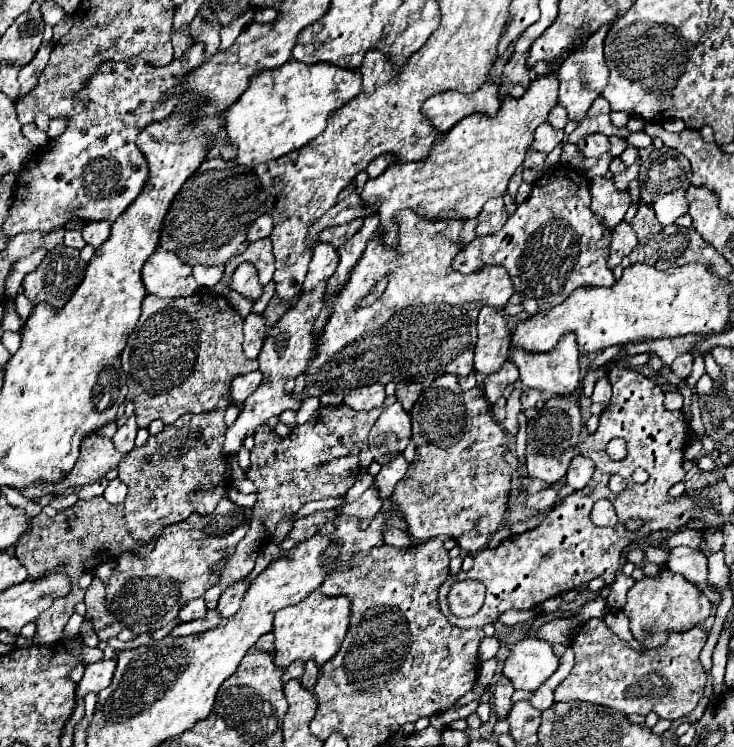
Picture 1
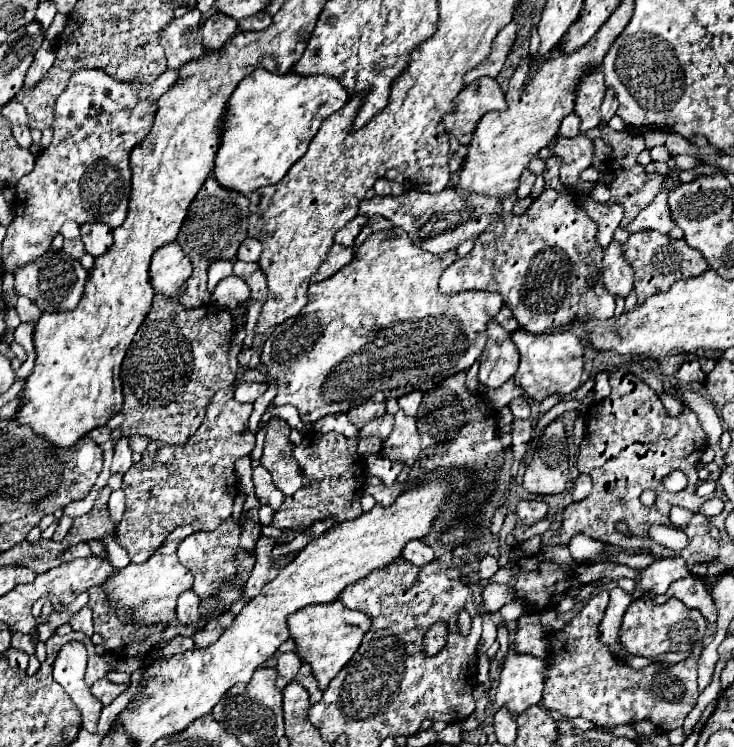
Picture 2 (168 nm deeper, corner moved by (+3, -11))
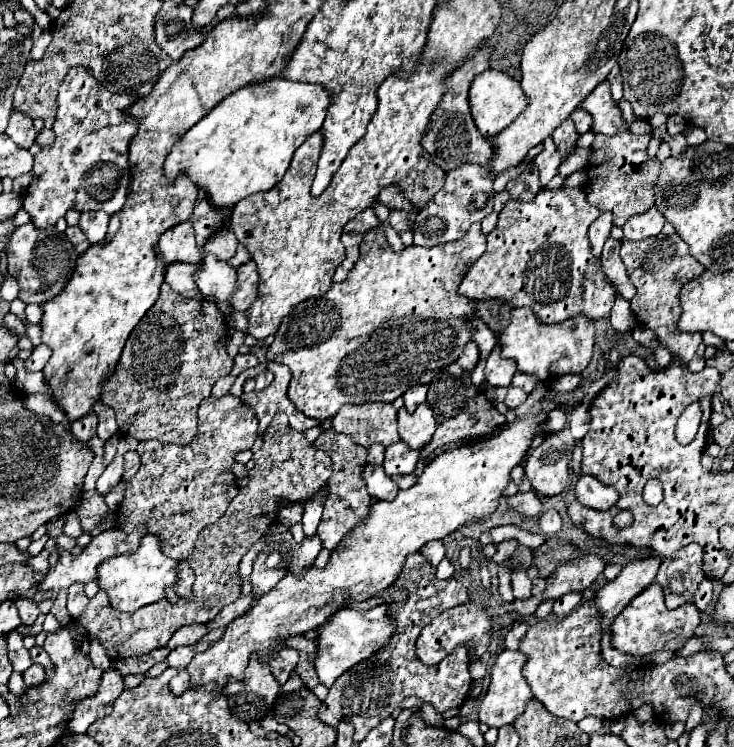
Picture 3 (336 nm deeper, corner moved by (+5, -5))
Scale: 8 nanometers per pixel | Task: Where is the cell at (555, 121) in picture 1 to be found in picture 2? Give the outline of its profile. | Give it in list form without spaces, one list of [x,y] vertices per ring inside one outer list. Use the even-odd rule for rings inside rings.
[[[568,114],[568,116],[562,120],[560,130],[558,130],[556,136],[562,136],[562,138],[574,138],[574,136],[580,134],[578,126],[580,126],[580,118],[578,118],[576,114]]]

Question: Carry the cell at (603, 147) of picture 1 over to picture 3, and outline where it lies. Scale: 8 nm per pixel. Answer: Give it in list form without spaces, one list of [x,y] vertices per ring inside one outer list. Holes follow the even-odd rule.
[[[566,118],[552,134],[554,144],[558,146],[560,152],[572,152],[576,148],[576,140],[578,140],[578,132],[574,128],[574,122],[570,118]]]

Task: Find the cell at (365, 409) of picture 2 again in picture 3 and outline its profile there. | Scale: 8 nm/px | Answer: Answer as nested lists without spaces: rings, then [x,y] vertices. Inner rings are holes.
[[[384,402],[350,404],[332,418],[332,426],[338,434],[350,436],[356,444],[364,448],[370,448],[374,442],[390,446],[400,440],[396,414],[398,410],[392,404]]]

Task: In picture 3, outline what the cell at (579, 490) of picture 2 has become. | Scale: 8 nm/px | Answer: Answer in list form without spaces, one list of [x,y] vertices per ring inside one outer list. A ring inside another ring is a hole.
[[[586,474],[580,476],[574,492],[580,504],[594,508],[594,510],[610,510],[620,498],[620,492],[616,488],[606,486],[594,476],[586,476]]]

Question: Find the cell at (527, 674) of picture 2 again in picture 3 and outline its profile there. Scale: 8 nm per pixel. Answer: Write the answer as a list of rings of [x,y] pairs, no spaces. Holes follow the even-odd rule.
[[[504,650],[494,666],[492,666],[492,672],[490,672],[490,686],[486,690],[486,696],[482,698],[480,702],[480,708],[478,708],[478,720],[488,724],[490,728],[502,728],[506,724],[512,724],[524,710],[526,702],[530,698],[534,698],[526,678],[522,676],[522,668],[526,664],[526,656],[522,652],[510,652],[510,650]]]

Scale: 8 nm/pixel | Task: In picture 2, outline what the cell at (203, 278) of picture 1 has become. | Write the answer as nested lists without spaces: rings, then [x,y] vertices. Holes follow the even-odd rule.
[[[216,260],[216,264],[212,264],[208,268],[208,290],[212,292],[216,288],[216,284],[230,274],[232,274],[232,262],[230,260]]]

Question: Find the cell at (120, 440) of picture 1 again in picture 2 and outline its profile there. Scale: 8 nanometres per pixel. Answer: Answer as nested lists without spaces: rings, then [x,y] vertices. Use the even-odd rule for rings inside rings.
[[[120,438],[114,446],[114,458],[112,458],[112,474],[120,472],[124,474],[132,466],[132,450],[128,444],[128,438]]]

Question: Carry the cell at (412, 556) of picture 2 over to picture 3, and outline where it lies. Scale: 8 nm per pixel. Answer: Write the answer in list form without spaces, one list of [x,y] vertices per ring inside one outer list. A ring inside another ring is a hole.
[[[434,540],[434,542],[428,542],[420,554],[432,564],[432,566],[438,566],[440,560],[444,558],[444,542],[442,540]]]

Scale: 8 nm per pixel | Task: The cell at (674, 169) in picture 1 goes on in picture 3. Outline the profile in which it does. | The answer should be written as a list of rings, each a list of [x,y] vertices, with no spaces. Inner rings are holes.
[[[650,208],[646,214],[638,214],[624,224],[624,238],[622,240],[644,240],[650,236],[658,236],[666,218],[658,214],[656,208]]]

